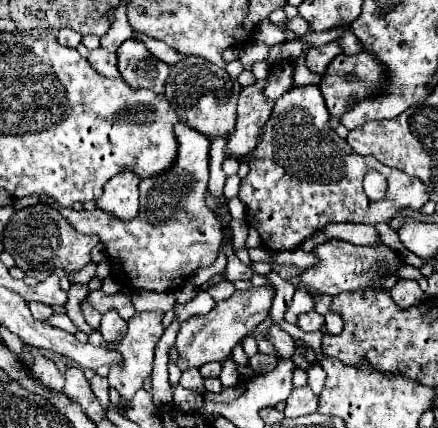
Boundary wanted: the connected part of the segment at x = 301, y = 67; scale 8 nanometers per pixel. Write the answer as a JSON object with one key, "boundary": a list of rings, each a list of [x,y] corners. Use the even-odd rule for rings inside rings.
{"boundary":[[[306,47],[303,53],[299,56],[299,59],[295,59],[293,61],[293,85],[307,85],[307,83],[311,83],[311,85],[319,85],[319,81],[321,81],[321,77],[319,75],[315,75],[315,73],[311,73],[307,67],[305,67],[305,55],[307,53]]]}

